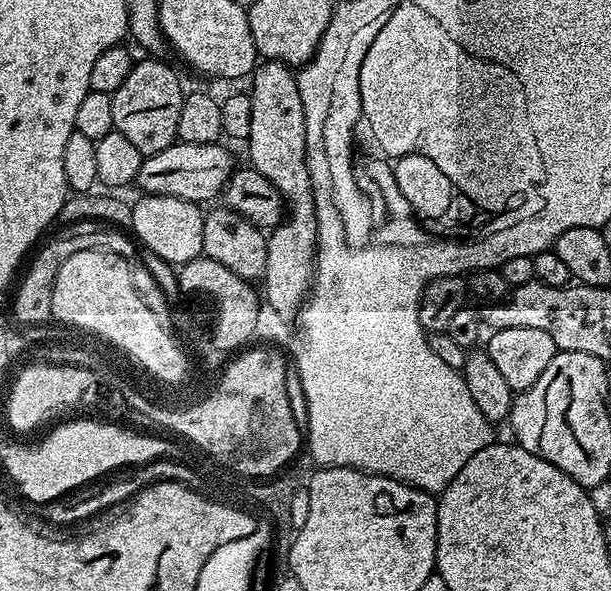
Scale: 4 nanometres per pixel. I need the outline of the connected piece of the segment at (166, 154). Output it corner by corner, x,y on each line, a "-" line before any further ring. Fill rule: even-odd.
173,142
165,149
161,149
161,153
144,158
139,170
137,187
140,187
140,192
149,195
181,197
185,201
200,205
207,205
210,199
218,200
227,186
232,171
237,167
234,157
223,146
222,142

